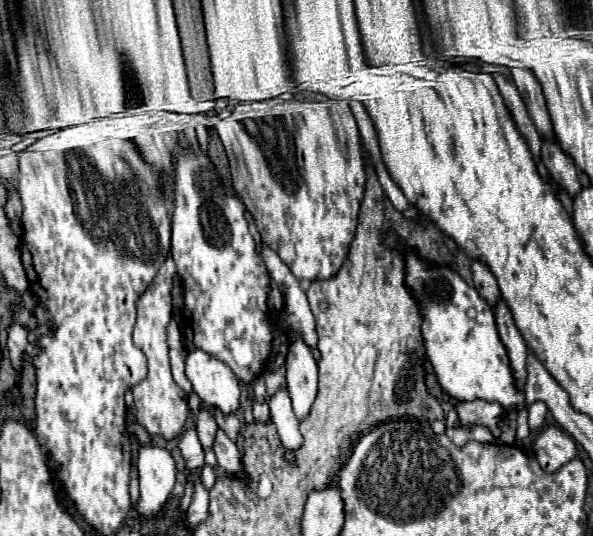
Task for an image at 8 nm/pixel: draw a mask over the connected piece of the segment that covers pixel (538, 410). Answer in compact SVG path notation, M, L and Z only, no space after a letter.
M535 401L529 407L529 427L531 427L531 431L539 431L545 425L547 411L548 409L543 401Z

